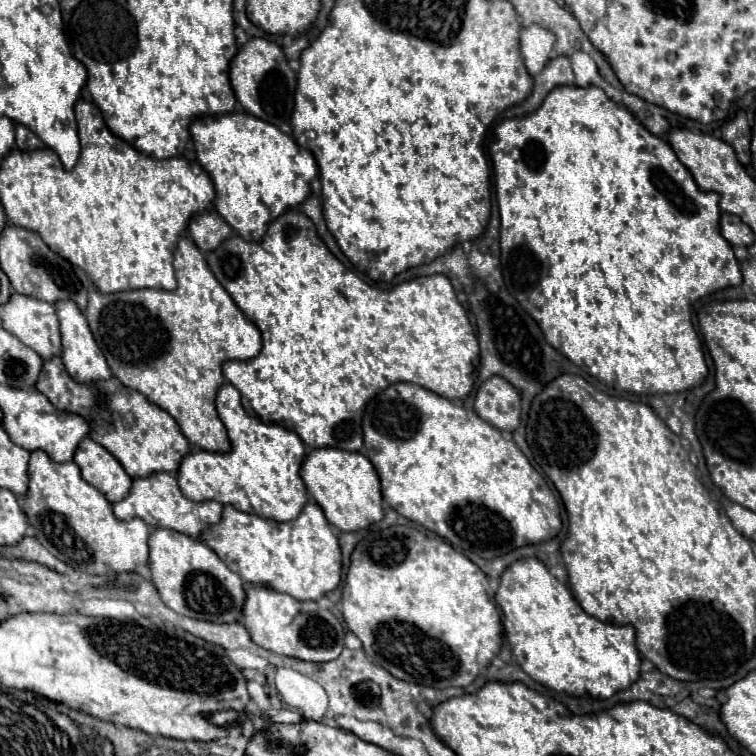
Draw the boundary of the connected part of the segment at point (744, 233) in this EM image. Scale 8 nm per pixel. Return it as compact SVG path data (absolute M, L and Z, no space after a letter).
M721 212L721 234L735 246L751 246L755 240L753 230L739 216L727 212Z

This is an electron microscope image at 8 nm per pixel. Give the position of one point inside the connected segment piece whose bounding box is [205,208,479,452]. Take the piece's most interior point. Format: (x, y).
(330, 341)

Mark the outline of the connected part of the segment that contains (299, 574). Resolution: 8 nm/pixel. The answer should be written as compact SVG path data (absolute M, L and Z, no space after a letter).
M307 502L291 522L261 518L225 504L221 520L203 528L201 542L213 548L227 568L237 572L245 582L285 592L297 600L319 600L341 582L339 542L315 502Z

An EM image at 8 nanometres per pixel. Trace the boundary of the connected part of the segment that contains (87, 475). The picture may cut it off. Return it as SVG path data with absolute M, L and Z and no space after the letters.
M91 438L81 440L73 462L79 466L83 480L95 486L109 502L117 502L127 496L131 476L101 444L93 442Z

